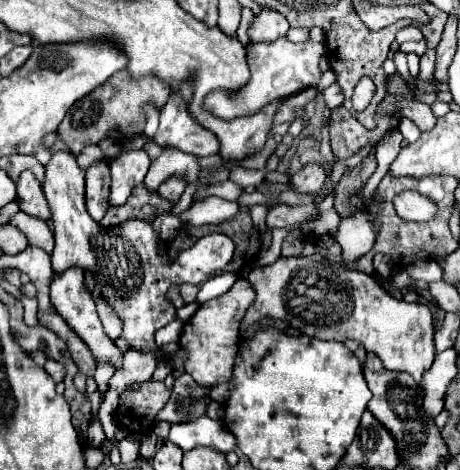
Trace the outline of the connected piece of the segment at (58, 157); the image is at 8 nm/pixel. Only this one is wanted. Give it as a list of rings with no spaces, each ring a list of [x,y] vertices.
[[[55,152],[51,156],[51,162],[45,168],[43,192],[53,214],[53,270],[61,274],[67,268],[81,268],[91,270],[95,278],[99,276],[101,298],[109,302],[123,324],[119,338],[127,340],[133,350],[157,354],[157,364],[169,362],[173,366],[173,378],[185,374],[187,352],[183,356],[183,348],[179,348],[173,354],[161,354],[163,346],[155,342],[155,332],[177,318],[177,308],[167,298],[167,292],[181,284],[203,284],[207,278],[219,274],[233,258],[233,240],[225,234],[209,234],[197,240],[195,246],[181,250],[171,258],[167,244],[161,240],[159,232],[155,232],[153,222],[127,220],[117,226],[101,226],[85,208],[85,172],[77,166],[71,152]]]

